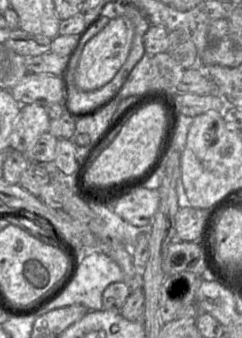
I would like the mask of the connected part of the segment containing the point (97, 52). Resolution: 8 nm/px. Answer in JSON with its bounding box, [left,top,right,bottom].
[75,17,134,92]

